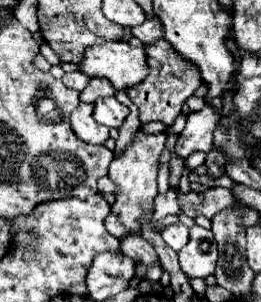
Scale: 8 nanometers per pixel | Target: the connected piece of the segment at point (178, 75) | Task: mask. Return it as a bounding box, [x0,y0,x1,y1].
[128,41,202,125]

